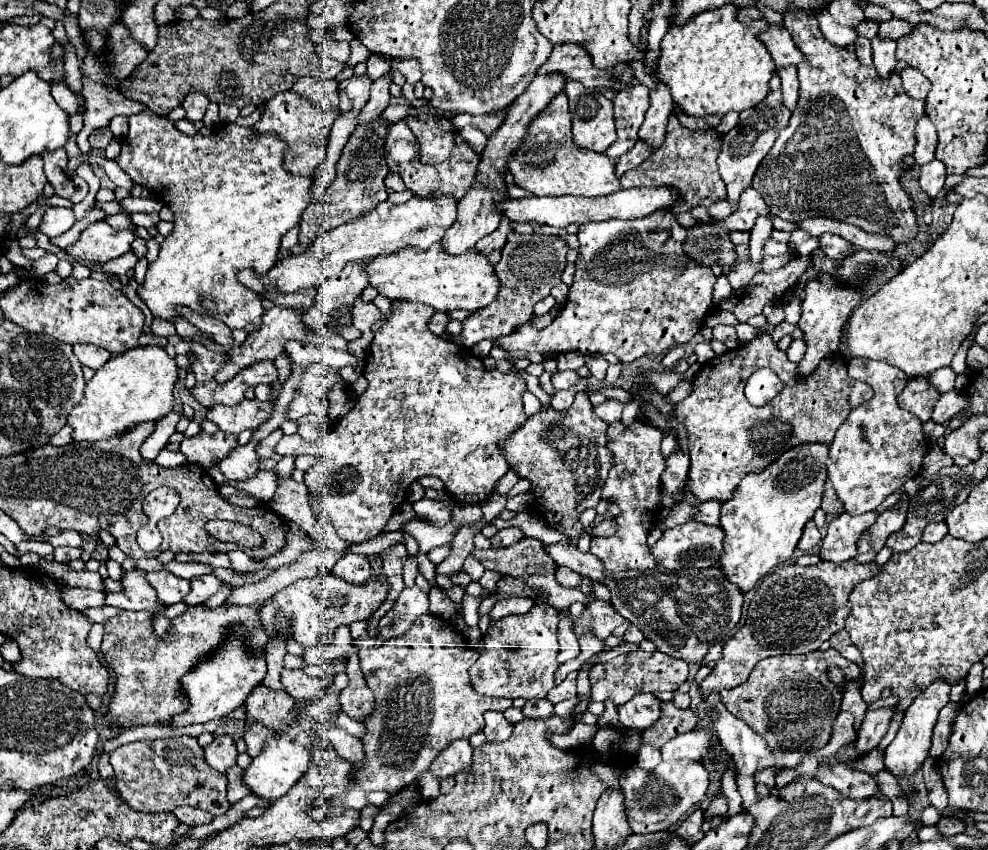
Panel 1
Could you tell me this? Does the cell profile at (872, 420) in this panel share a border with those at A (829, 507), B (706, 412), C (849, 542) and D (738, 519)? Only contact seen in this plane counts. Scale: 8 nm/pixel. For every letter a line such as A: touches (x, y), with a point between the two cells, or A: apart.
A: touches (836, 493)
B: touches (858, 405)
C: touches (858, 514)
D: touches (825, 462)

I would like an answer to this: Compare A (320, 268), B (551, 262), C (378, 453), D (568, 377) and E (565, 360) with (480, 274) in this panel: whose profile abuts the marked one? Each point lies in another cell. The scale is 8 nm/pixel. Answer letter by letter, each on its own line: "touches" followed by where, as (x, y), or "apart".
A: touches (404, 250)
B: touches (497, 291)
C: touches (421, 303)
D: apart
E: apart

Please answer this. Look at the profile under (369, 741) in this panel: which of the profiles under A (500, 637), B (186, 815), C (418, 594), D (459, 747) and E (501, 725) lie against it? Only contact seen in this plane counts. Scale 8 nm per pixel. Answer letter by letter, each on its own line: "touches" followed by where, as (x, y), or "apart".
A: touches (476, 691)
B: apart
C: touches (410, 627)
D: touches (444, 749)
E: touches (484, 715)

